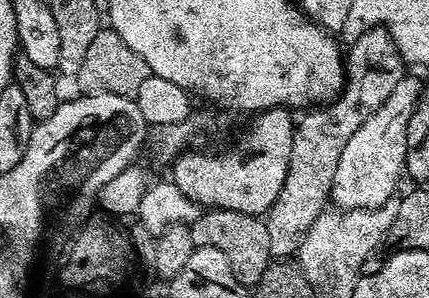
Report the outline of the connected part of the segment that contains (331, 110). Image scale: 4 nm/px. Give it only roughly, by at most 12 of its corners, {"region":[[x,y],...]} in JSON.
{"region":[[383,27],[349,45],[342,91],[294,129],[264,217],[293,257],[327,211],[348,138],[404,78]]}

